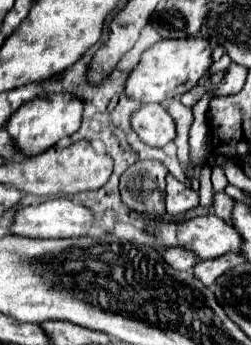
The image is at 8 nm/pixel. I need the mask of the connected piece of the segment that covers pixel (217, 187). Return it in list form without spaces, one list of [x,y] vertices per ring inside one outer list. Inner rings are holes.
[[[216,164],[212,168],[212,186],[214,186],[214,192],[222,192],[226,184],[228,184],[228,180],[226,180],[224,166],[222,164]]]

